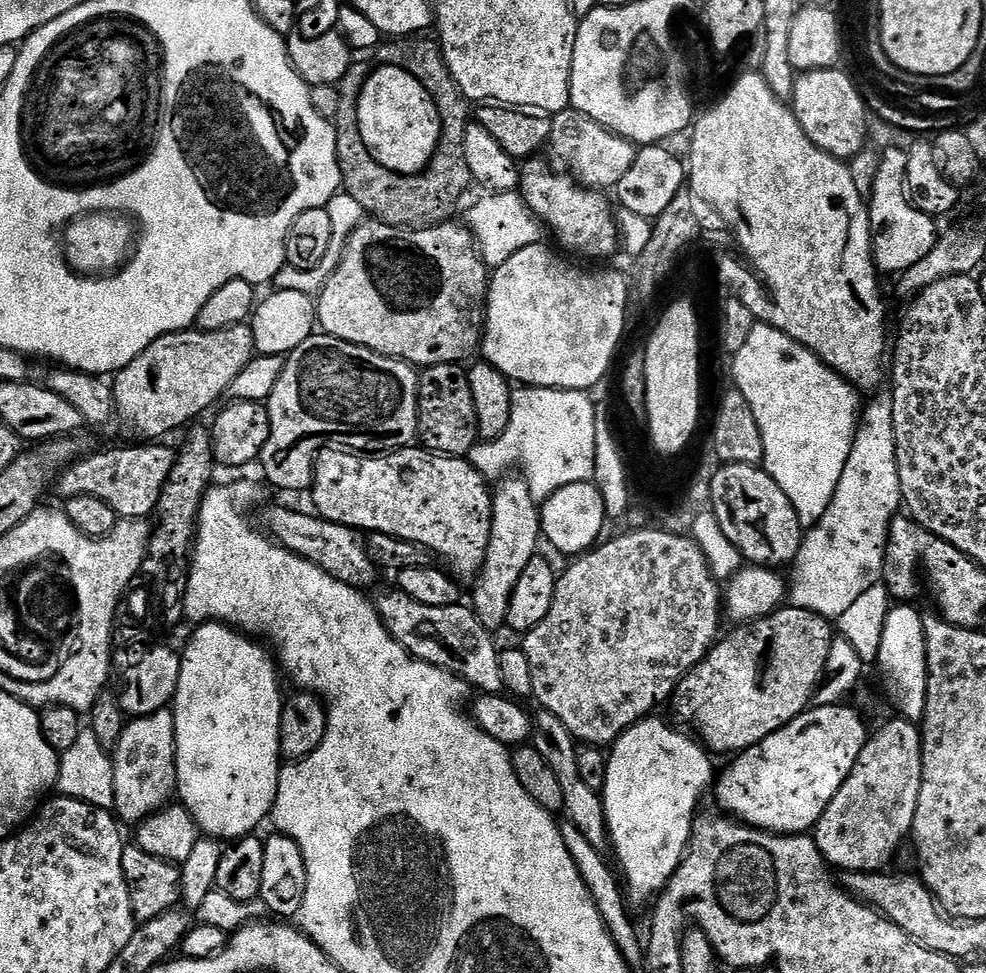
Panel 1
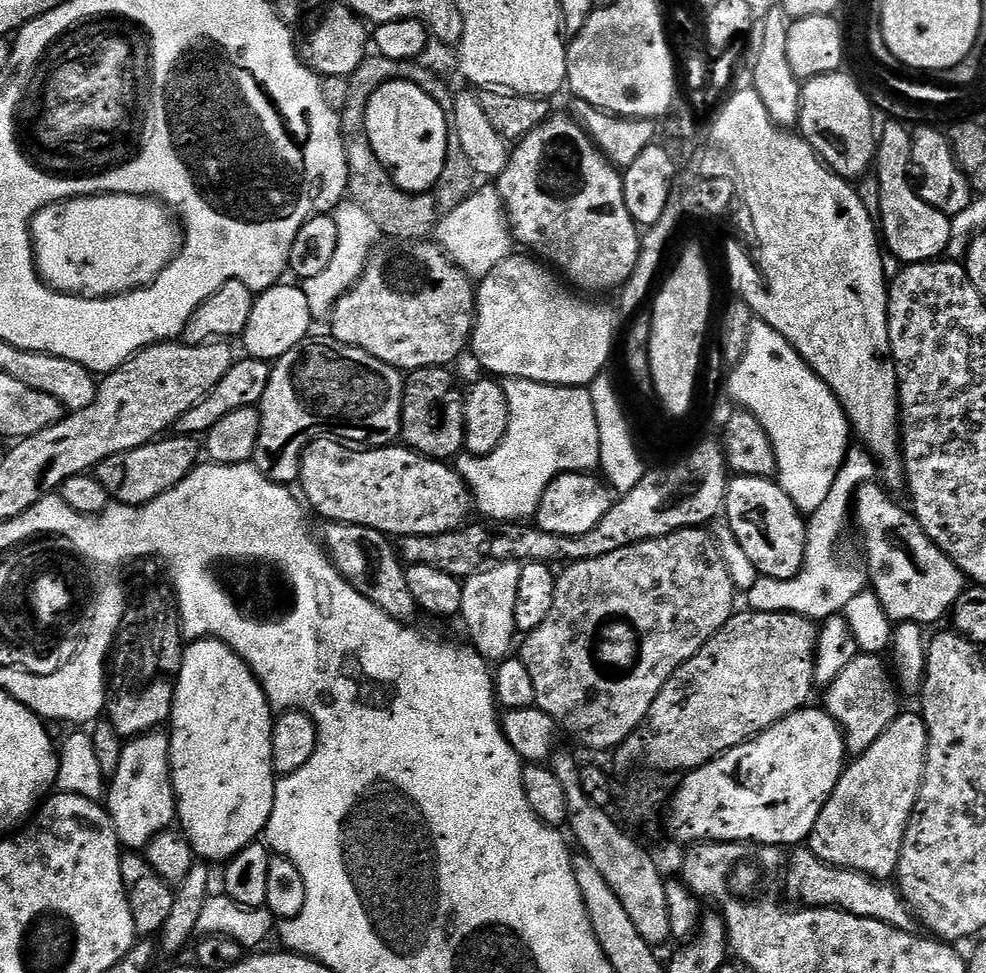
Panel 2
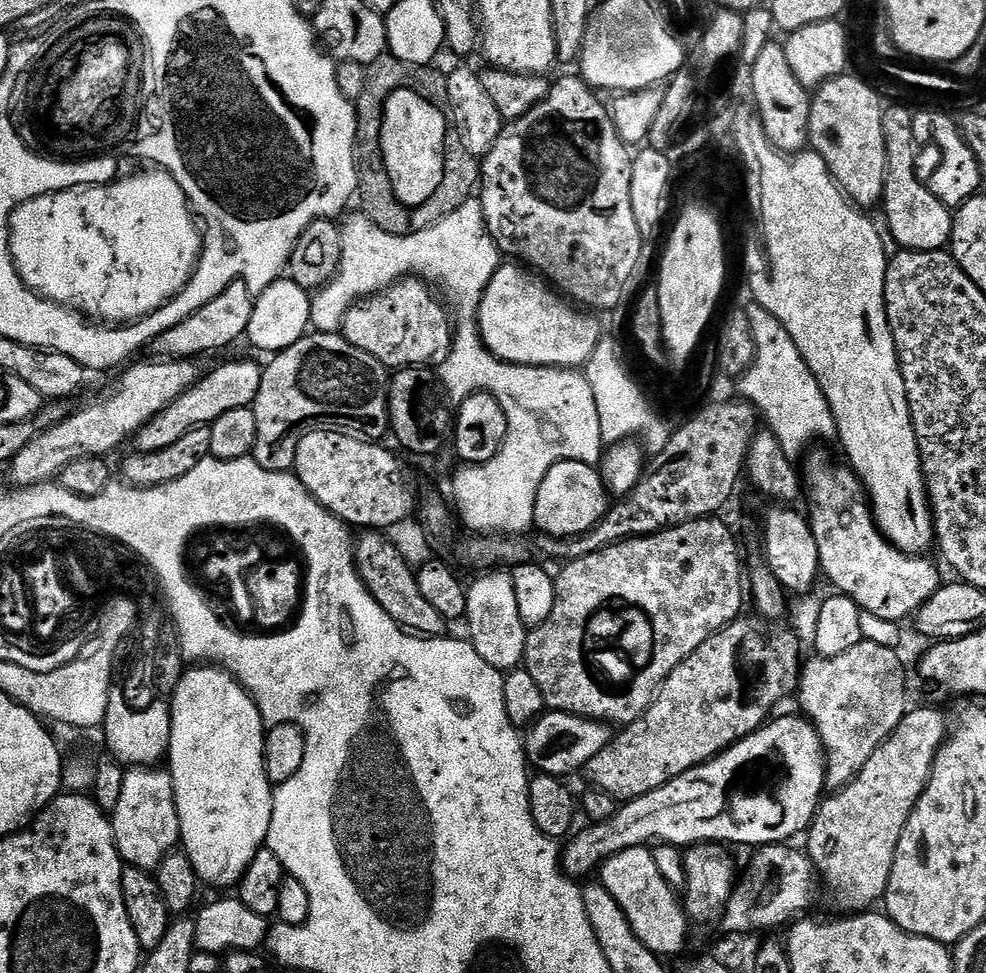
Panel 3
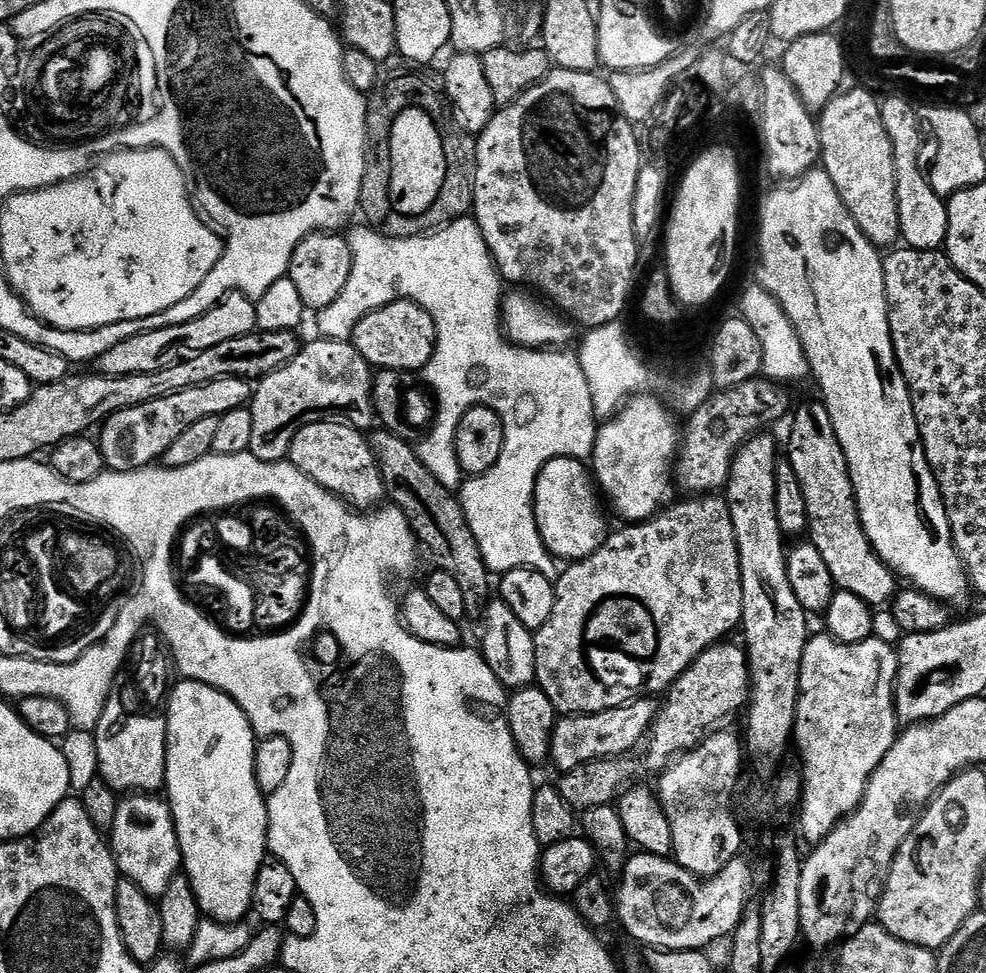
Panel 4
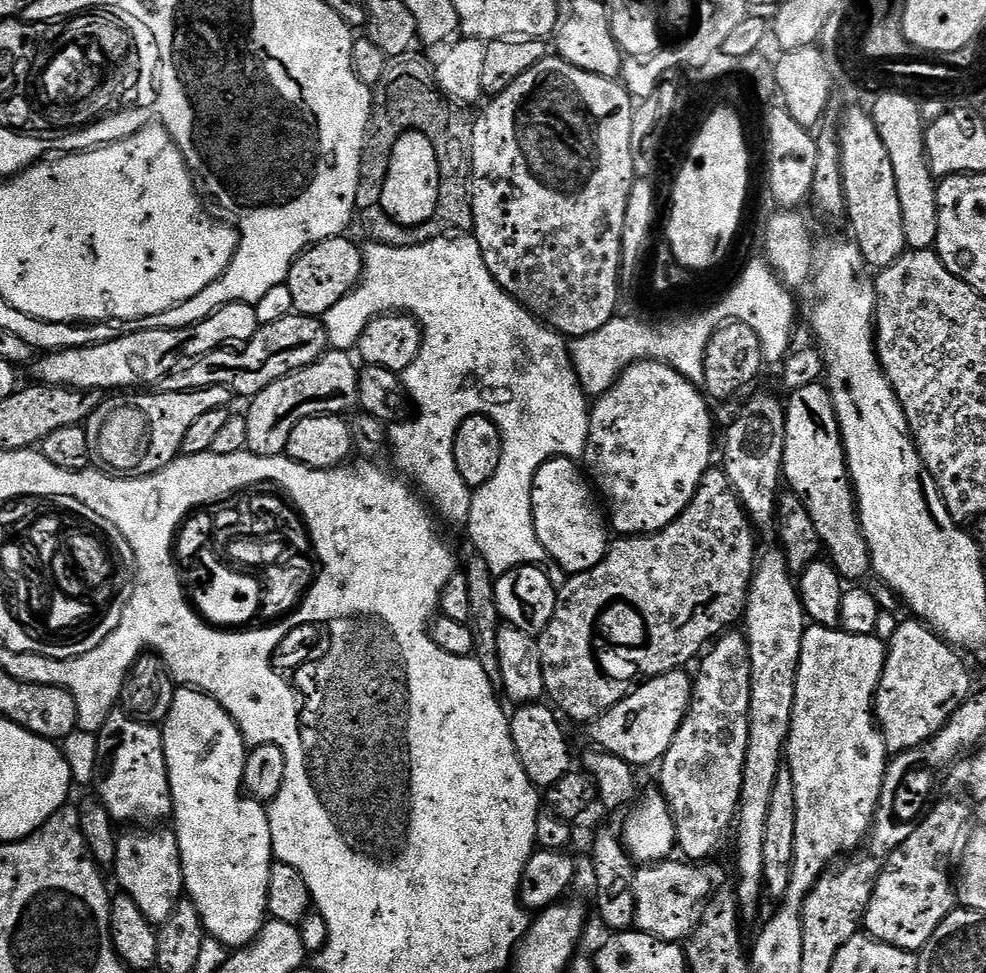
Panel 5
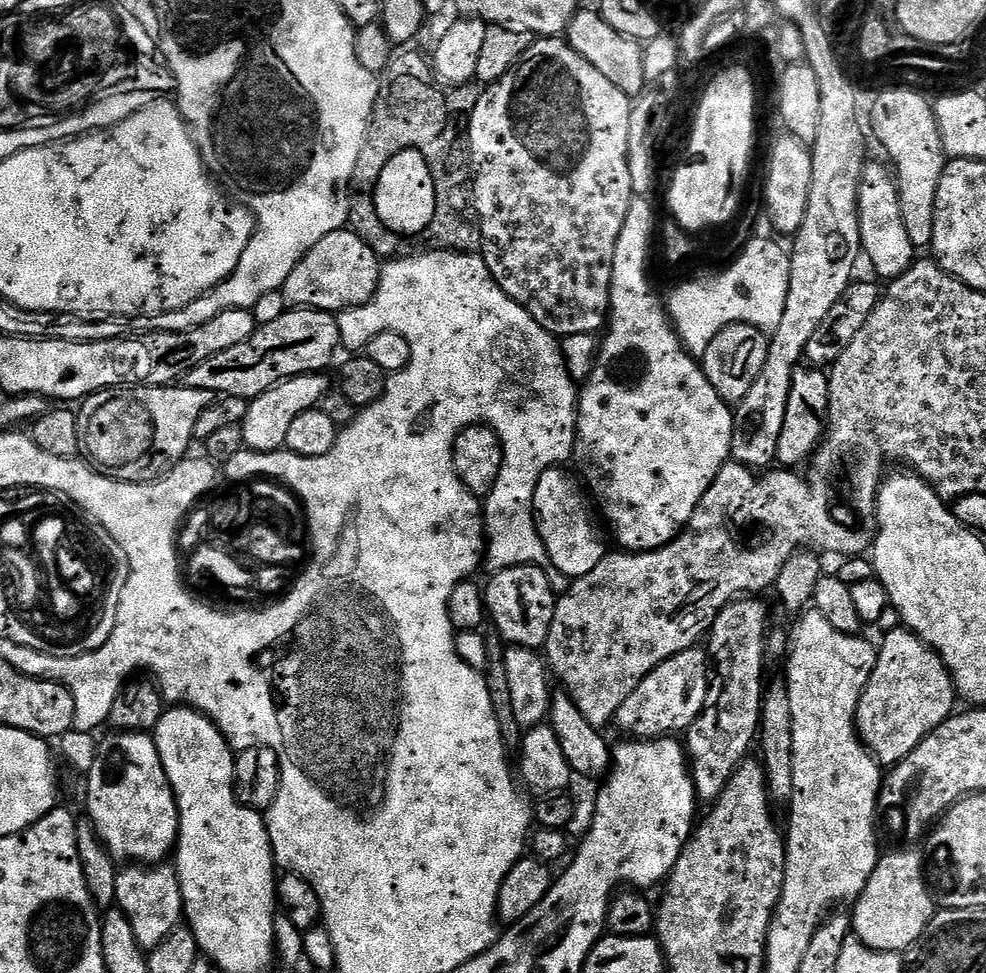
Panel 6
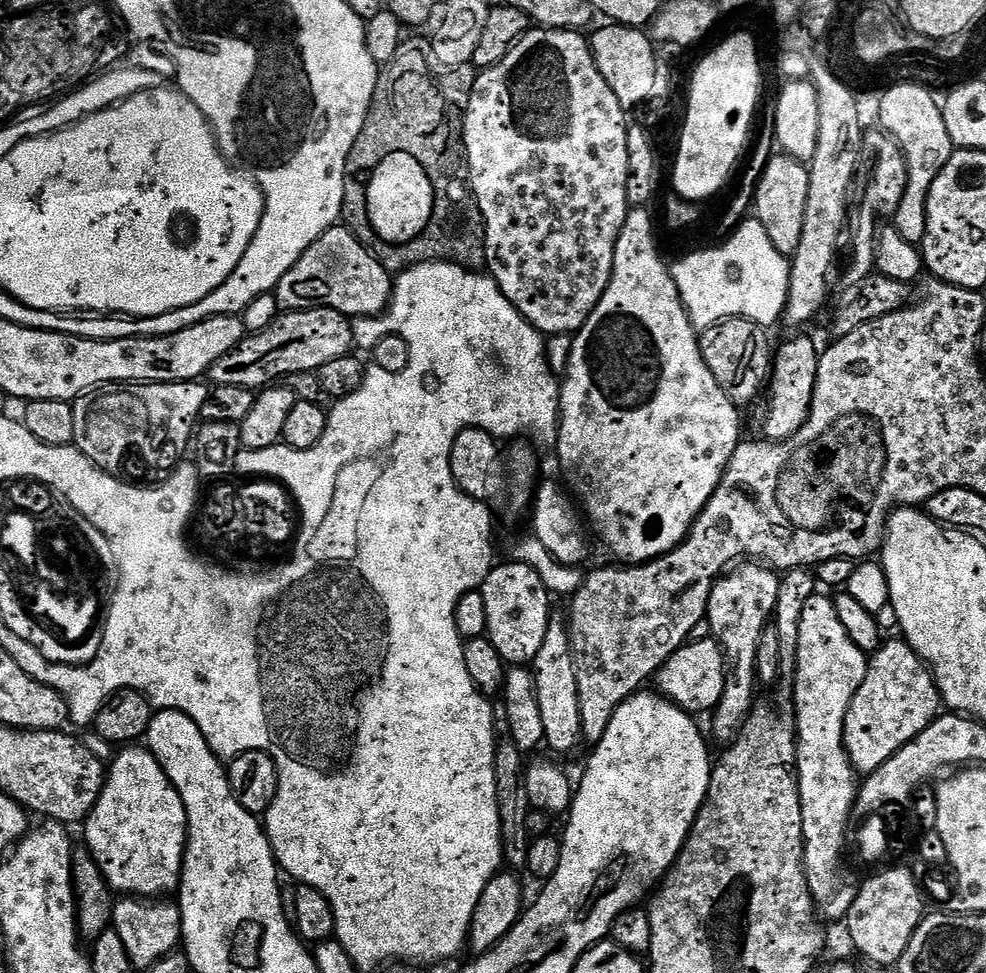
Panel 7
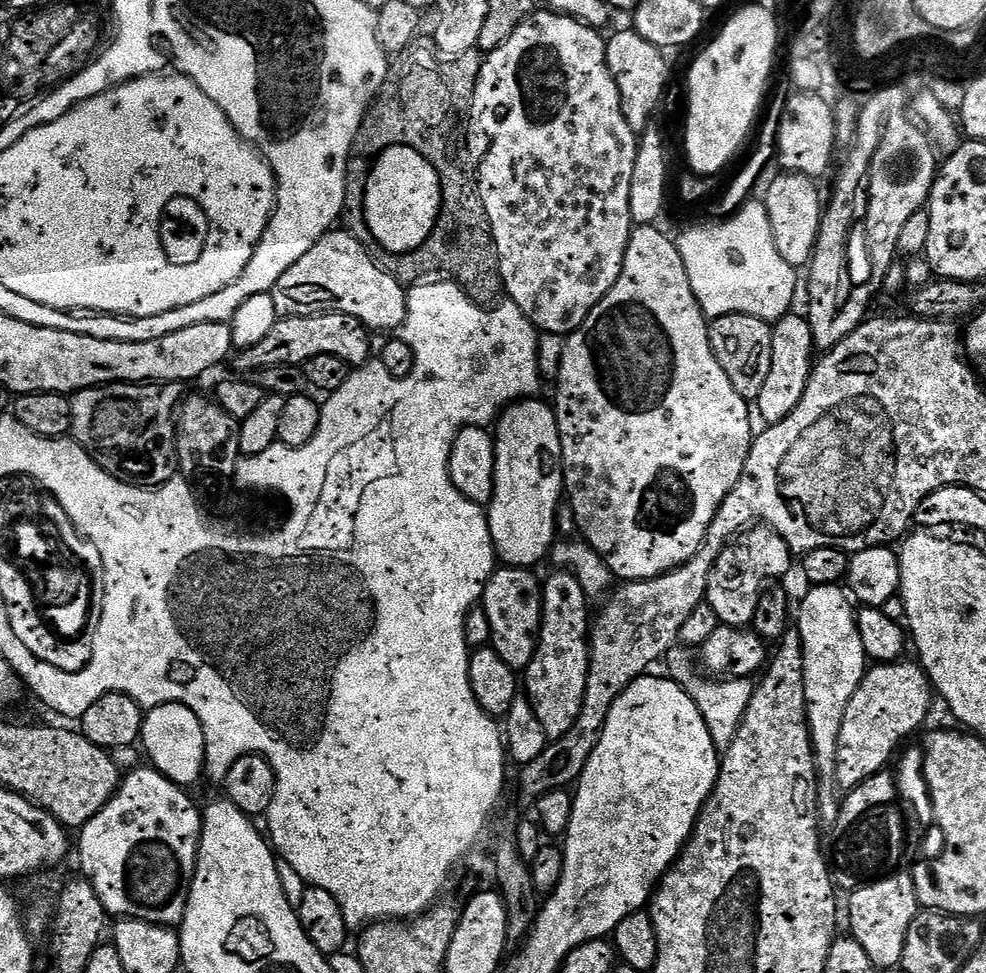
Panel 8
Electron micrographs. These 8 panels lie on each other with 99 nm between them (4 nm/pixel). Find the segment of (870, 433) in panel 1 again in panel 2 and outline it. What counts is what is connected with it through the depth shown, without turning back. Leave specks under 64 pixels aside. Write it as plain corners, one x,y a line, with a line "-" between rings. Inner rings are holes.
862,446
849,447
847,456
838,470
838,475
834,478
833,485
830,486
829,496
822,502
821,506
818,506
818,510
809,513
807,517
806,558
803,560
802,570
790,580
772,580
769,576
757,577
757,581
751,586
748,592
747,607
751,611
797,613
799,616
804,616
809,620
823,622
832,616
841,615
848,602
865,591
868,584
865,567
863,565
844,564
839,550
848,524
850,526
850,515
855,492
864,485
871,483
873,481
871,479
875,475
877,477
877,474
878,466
866,448

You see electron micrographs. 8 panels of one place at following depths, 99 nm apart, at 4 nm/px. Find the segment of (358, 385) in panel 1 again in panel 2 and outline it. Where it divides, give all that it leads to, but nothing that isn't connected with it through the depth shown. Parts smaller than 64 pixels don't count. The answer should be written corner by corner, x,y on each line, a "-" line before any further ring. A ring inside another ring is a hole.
331,338
303,340
294,350
272,364
270,382
260,403
260,433
254,463
267,480
292,486
300,478
300,459
308,445
321,436
331,436
352,446
387,448
401,439
404,376
401,369
390,366
354,346
346,346

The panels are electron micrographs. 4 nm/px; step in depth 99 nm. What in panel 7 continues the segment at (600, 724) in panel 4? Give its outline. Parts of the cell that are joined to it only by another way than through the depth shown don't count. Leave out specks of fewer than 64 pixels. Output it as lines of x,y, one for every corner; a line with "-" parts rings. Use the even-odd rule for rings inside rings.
715,639
696,640
686,643
667,662
660,667
654,677
654,684
672,703
689,714
696,712
711,713
720,704
724,688
730,682
730,676
724,673
726,657
723,648

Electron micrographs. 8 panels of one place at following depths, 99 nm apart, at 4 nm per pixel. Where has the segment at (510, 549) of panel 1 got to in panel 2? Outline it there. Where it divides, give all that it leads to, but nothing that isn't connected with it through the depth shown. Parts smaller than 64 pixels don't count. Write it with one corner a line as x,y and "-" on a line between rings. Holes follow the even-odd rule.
505,560
493,563
463,581
460,616
468,627
468,636
472,639
471,647
489,662
507,660
513,655
514,645
518,640
514,622
514,602
518,602
520,570
521,565
517,561

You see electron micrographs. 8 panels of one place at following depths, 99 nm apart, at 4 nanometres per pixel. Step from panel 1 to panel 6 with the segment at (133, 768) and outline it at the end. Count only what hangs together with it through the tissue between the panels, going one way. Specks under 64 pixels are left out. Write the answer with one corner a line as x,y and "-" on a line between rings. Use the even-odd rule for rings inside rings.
161,862
151,866
124,866
116,873
118,894
115,907
126,914
134,938
145,950
158,946
175,928
181,927
184,916
184,899
180,889
180,879
176,876
175,867

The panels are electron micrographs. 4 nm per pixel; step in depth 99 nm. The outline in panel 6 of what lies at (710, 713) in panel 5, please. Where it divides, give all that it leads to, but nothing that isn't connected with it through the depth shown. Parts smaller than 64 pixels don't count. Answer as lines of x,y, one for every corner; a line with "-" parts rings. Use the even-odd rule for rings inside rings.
741,598
718,614
712,623
709,651
714,659
714,672
720,675
724,689
716,704
716,717
708,728
693,726
686,733
686,755
690,761
692,781
701,801
714,802
726,790
736,769
745,763
748,747
753,747
760,731
760,708
764,705
766,679
764,656
769,635
768,612
760,598

